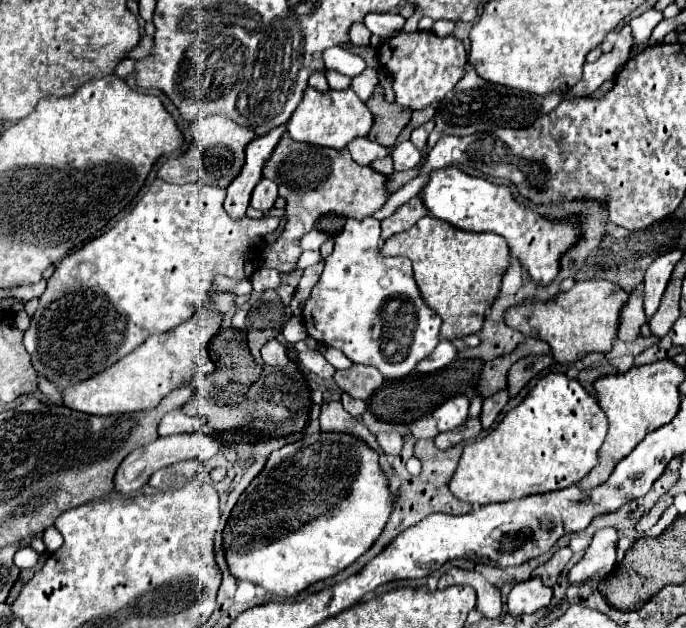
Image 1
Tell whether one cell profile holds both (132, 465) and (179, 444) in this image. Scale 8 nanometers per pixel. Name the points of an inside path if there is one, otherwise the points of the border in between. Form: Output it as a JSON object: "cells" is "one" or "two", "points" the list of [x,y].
{"cells":"one","points":[[142,460]]}

